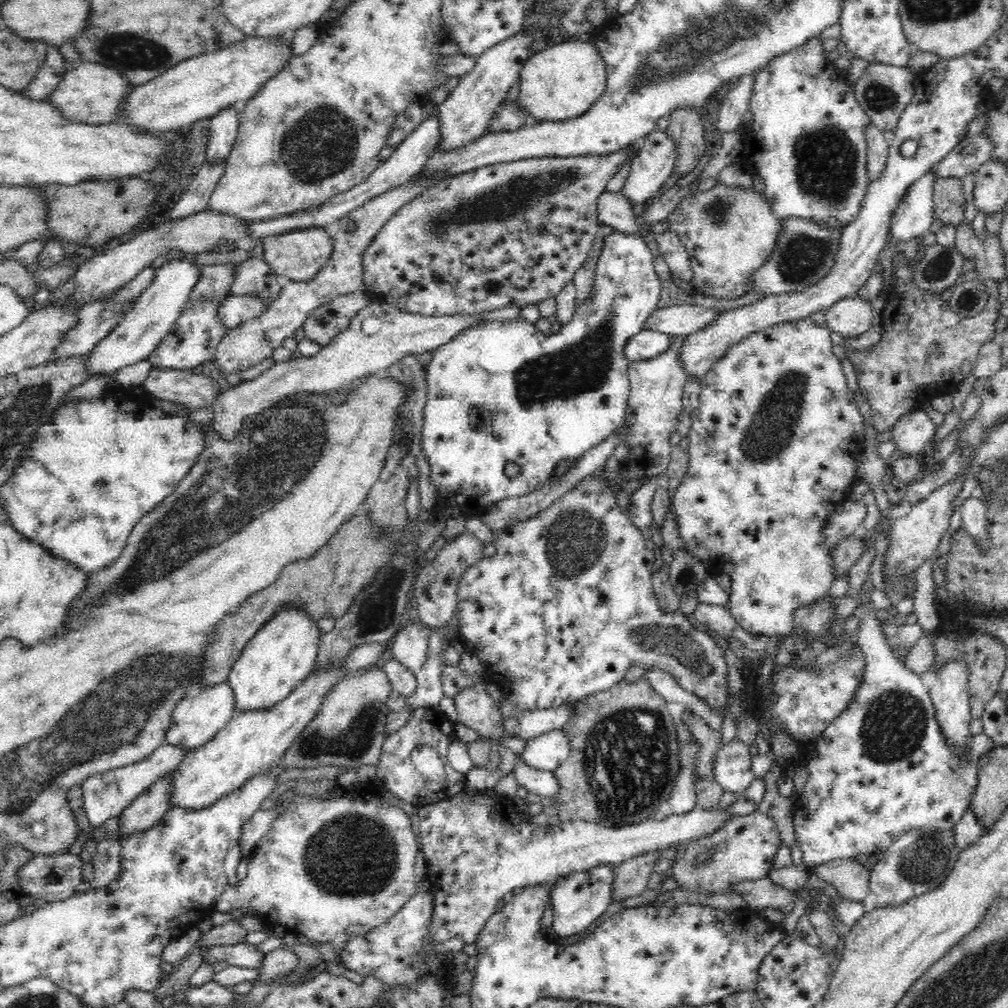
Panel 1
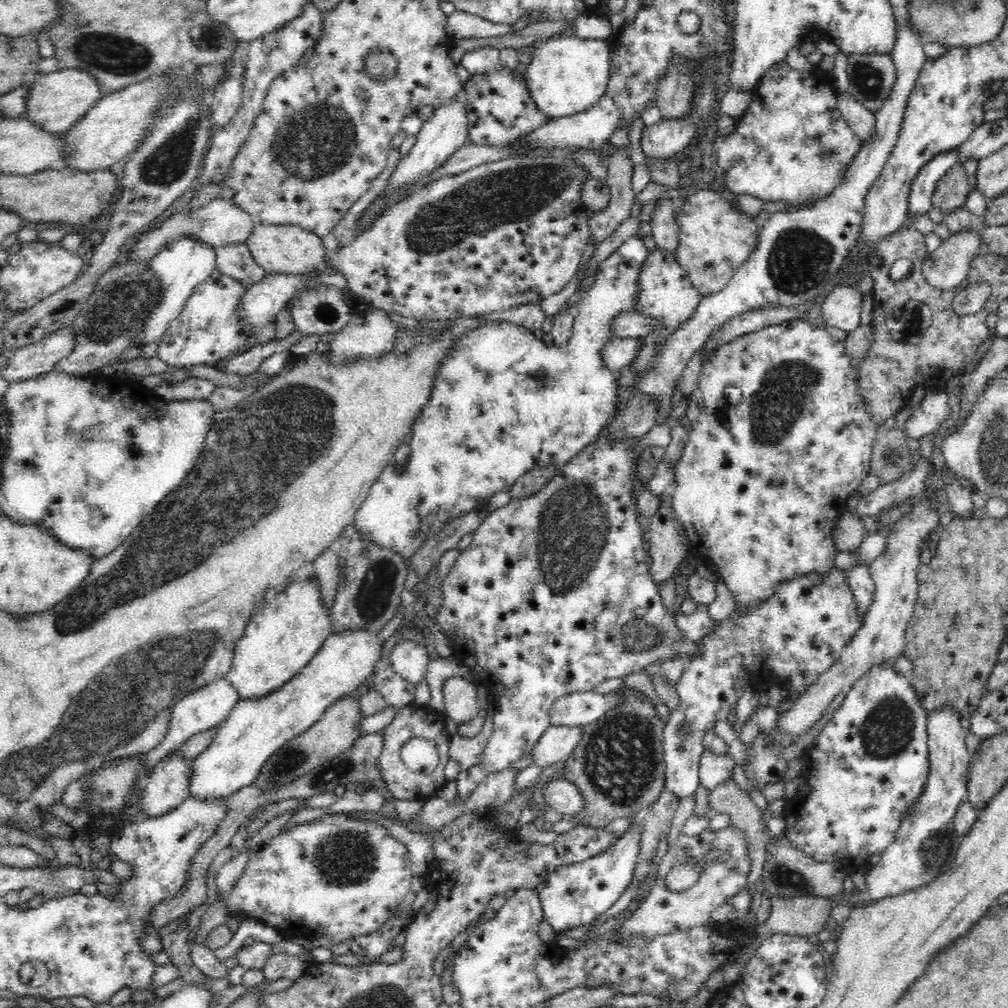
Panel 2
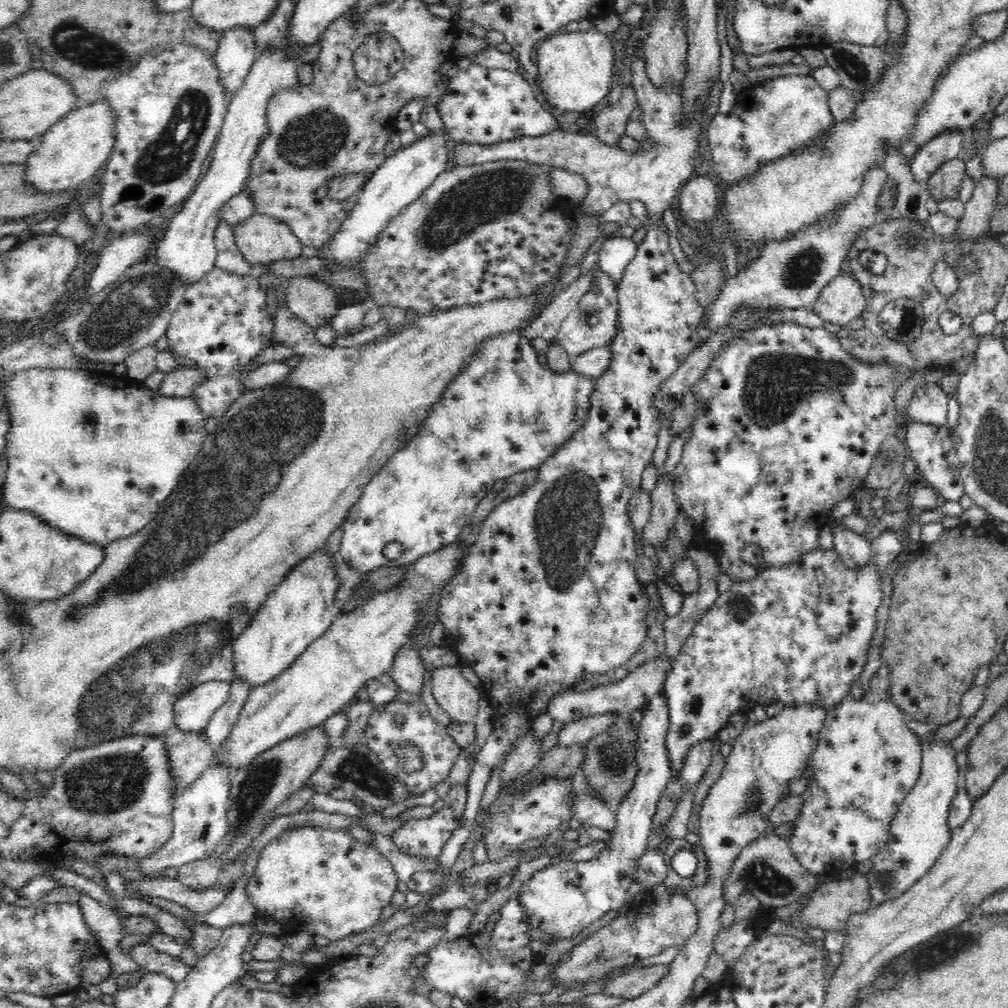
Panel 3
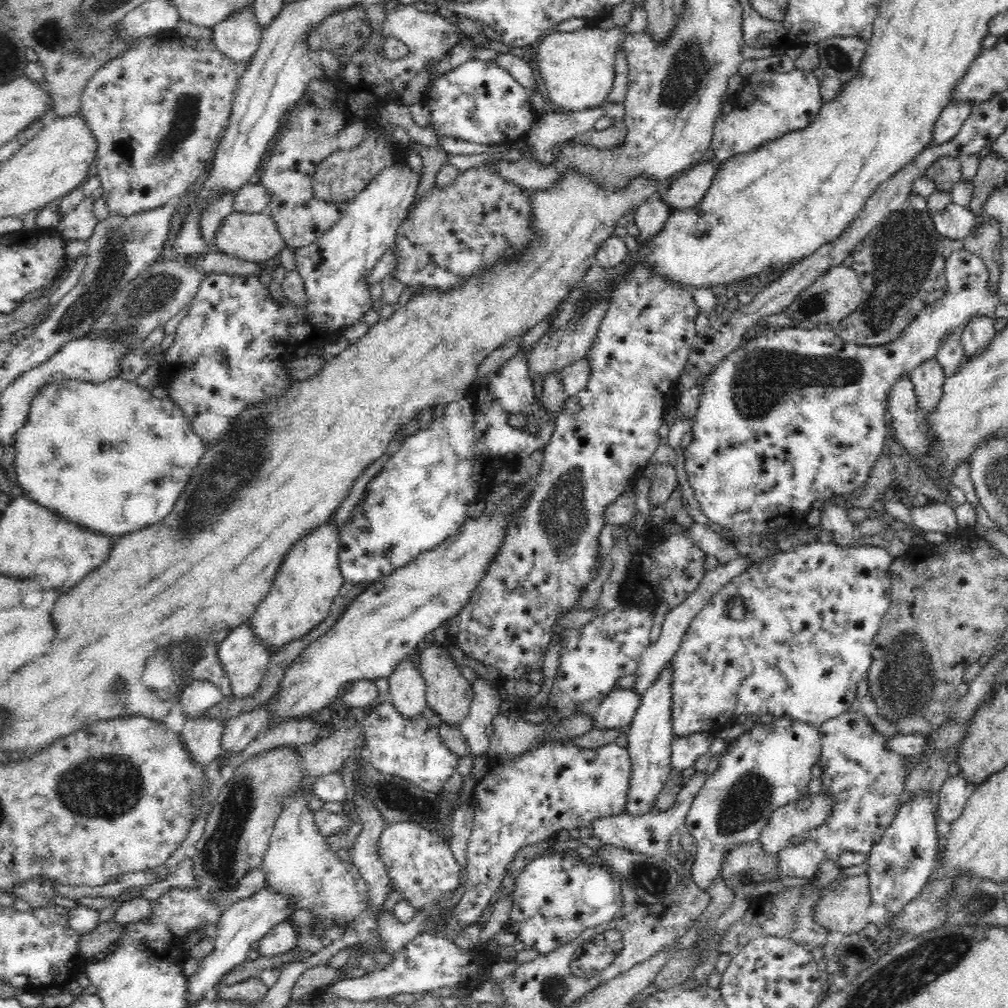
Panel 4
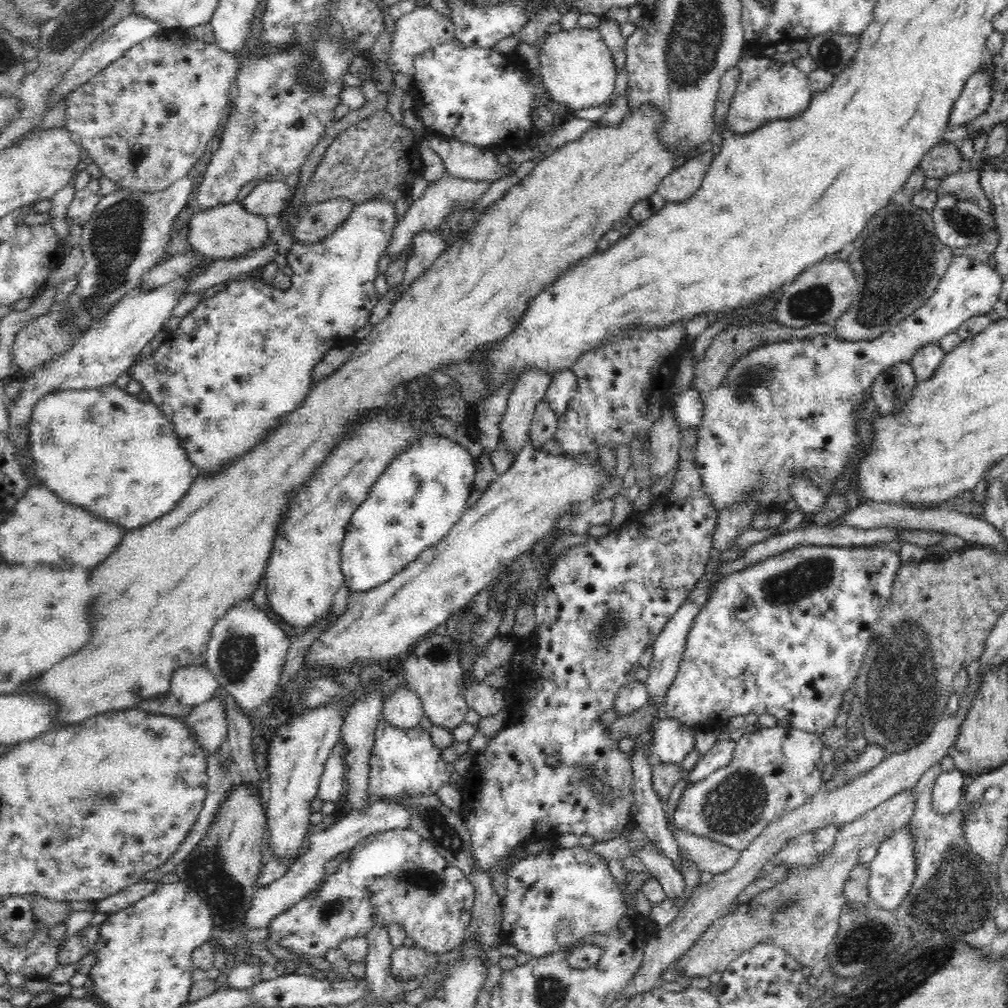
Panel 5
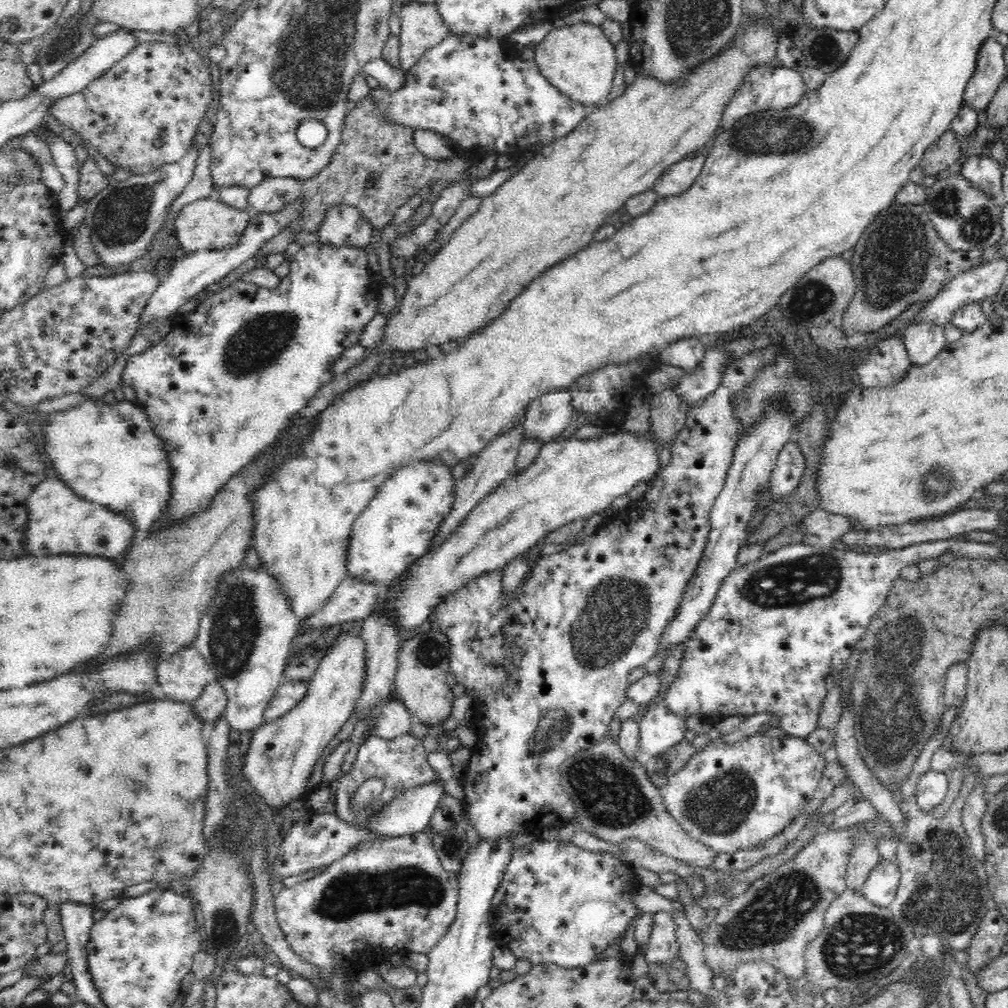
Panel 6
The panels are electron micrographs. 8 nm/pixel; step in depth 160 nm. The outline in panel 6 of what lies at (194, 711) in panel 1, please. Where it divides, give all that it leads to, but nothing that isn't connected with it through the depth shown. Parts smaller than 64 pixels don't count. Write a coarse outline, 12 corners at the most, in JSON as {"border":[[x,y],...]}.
{"border":[[192,645],[157,665],[166,698],[193,704],[214,680]]}

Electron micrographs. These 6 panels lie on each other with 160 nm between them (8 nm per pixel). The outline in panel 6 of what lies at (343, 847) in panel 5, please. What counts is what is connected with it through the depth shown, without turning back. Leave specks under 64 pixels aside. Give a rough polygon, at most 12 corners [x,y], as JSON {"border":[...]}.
{"border":[[444,781],[406,790],[364,828],[392,837],[428,830]]}

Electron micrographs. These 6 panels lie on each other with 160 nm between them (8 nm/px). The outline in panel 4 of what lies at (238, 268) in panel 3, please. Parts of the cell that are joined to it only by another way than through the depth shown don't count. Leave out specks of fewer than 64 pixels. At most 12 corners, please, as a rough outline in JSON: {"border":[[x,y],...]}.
{"border":[[236,191],[216,195],[201,212],[203,239],[212,251],[216,231],[234,212]]}

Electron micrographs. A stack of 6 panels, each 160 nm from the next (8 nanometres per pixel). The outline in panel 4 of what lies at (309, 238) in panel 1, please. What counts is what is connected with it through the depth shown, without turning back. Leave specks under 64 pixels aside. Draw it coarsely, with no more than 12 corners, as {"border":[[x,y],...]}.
{"border":[[231,212],[213,243],[262,263],[286,246],[268,212]]}

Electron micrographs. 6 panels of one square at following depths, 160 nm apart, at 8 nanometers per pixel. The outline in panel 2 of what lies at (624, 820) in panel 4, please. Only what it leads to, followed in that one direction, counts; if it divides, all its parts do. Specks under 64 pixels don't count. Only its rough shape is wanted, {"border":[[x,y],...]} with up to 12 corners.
{"border":[[566,779],[548,782],[541,793],[561,815],[574,817],[587,804]]}

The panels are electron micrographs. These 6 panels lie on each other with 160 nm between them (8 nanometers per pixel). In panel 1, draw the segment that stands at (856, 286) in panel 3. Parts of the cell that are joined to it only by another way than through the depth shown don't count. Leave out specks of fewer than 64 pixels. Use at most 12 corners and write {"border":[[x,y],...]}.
{"border":[[858,297],[825,311],[837,340],[855,339],[872,328],[872,304]]}

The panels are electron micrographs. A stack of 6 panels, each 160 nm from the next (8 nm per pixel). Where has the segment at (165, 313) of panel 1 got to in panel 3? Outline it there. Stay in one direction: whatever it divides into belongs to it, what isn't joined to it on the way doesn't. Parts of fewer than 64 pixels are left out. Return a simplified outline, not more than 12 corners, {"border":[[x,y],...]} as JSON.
{"border":[[254,61],[229,100],[213,159],[153,246],[187,287],[215,267],[220,210],[244,189],[272,96],[305,62]]}

